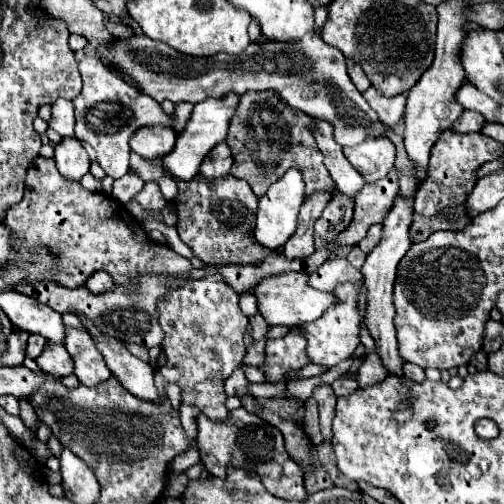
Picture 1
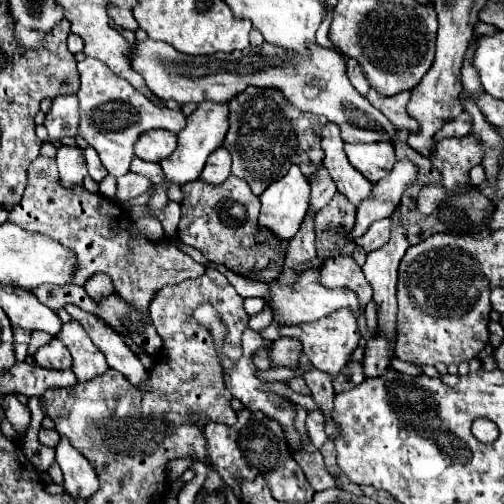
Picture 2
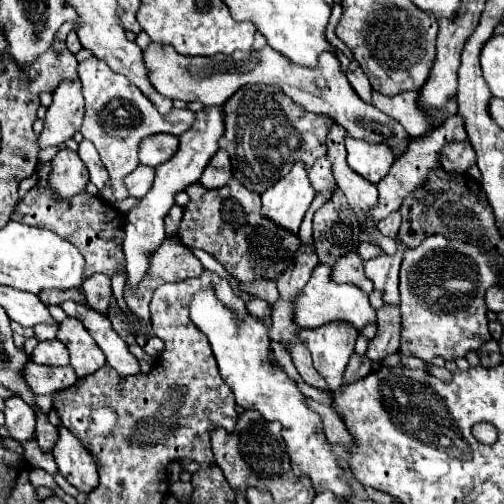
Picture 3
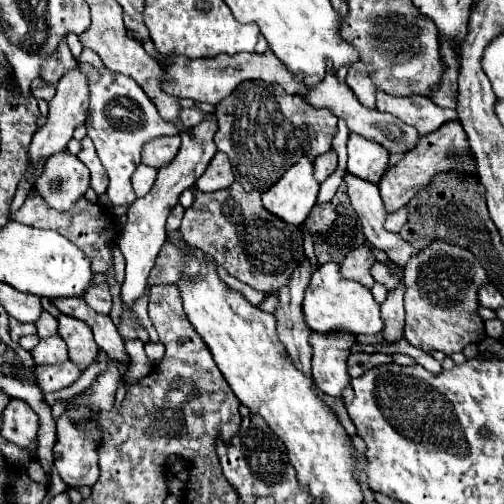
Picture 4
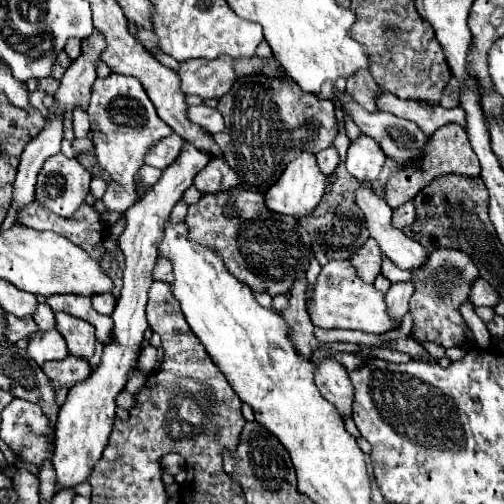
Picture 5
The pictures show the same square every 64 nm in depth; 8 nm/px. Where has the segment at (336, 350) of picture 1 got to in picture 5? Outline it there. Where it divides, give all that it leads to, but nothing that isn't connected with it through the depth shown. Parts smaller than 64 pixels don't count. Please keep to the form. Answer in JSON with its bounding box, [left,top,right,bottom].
[316,358,354,418]

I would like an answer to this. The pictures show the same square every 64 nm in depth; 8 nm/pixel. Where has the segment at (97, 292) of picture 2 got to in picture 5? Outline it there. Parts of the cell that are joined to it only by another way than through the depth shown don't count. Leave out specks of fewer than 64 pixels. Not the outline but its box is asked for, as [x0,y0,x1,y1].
[92,294,116,314]

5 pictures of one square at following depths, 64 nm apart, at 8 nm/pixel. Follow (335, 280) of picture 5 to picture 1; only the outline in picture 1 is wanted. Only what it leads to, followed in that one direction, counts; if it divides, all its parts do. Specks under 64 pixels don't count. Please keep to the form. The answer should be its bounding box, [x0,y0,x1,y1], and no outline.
[256,272,336,326]

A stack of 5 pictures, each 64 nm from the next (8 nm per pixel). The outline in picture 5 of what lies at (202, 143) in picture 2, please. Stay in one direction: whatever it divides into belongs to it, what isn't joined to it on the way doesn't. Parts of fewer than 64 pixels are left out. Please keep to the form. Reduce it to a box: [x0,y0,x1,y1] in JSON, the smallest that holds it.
[54,144,210,488]

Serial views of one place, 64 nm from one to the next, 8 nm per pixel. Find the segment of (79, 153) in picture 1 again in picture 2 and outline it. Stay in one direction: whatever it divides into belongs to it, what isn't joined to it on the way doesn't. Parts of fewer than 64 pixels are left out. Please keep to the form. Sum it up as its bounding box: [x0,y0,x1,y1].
[56,146,88,188]

